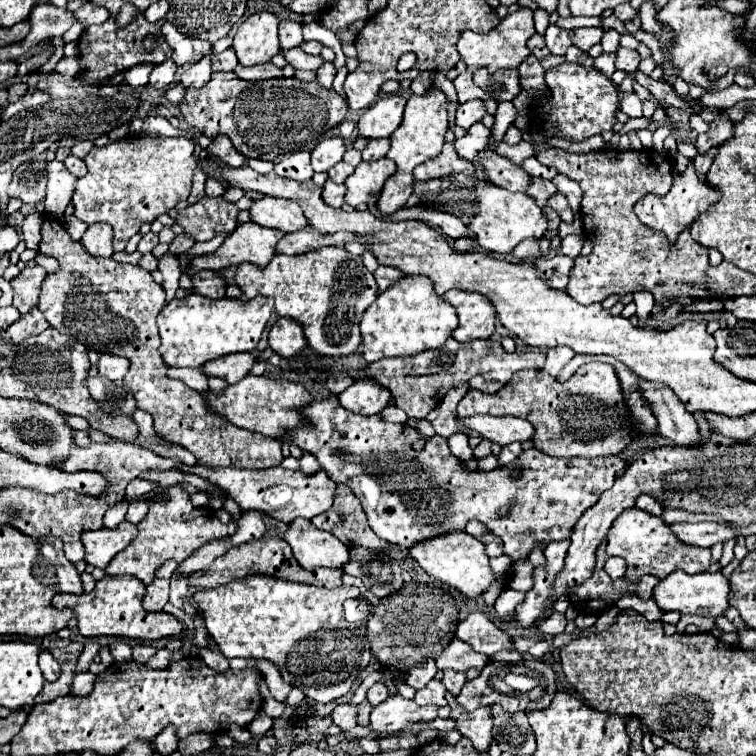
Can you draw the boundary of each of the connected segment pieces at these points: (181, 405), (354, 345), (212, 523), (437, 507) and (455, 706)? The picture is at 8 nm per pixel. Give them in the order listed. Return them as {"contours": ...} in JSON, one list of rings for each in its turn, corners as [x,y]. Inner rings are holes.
{"contours":[[[[44,218],[42,222],[40,252],[60,262],[60,270],[46,276],[38,302],[48,324],[78,340],[88,350],[130,360],[130,372],[124,376],[124,384],[134,392],[136,406],[154,416],[154,430],[160,438],[182,444],[196,454],[198,464],[206,468],[232,466],[254,470],[272,468],[282,462],[284,456],[278,440],[226,424],[226,420],[214,416],[214,412],[206,412],[206,400],[202,400],[200,392],[188,388],[182,380],[166,376],[156,326],[156,316],[166,304],[166,294],[150,272],[140,266],[90,256],[54,218]]],[[[326,246],[316,252],[308,252],[300,256],[276,254],[266,268],[258,268],[256,264],[244,262],[236,270],[236,284],[246,294],[246,298],[254,298],[258,294],[270,296],[274,300],[274,310],[278,312],[278,316],[288,316],[302,324],[304,336],[316,354],[334,356],[334,358],[354,354],[358,350],[362,314],[378,298],[376,280],[372,272],[366,270],[362,256],[350,254],[344,246]]],[[[180,486],[166,488],[166,494],[170,496],[170,500],[164,504],[156,502],[150,506],[148,514],[138,524],[140,534],[130,542],[128,548],[124,548],[112,558],[112,562],[106,568],[106,574],[130,574],[142,580],[144,584],[150,584],[156,568],[164,560],[172,558],[176,562],[182,562],[202,544],[214,538],[224,538],[228,534],[226,524],[220,522],[216,512],[210,512],[208,508],[194,508],[188,500],[188,492],[184,492]]],[[[330,396],[330,398],[320,400],[320,402],[312,402],[310,406],[306,406],[306,408],[302,410],[302,414],[306,416],[306,420],[308,420],[312,426],[302,428],[302,430],[296,430],[294,436],[284,436],[282,440],[294,442],[294,444],[298,444],[302,450],[314,454],[314,456],[318,458],[318,462],[320,462],[320,468],[324,468],[324,470],[328,472],[328,476],[330,476],[334,482],[346,484],[346,486],[352,488],[352,492],[354,492],[354,494],[358,496],[358,500],[362,502],[362,508],[364,508],[364,512],[366,512],[366,516],[368,516],[368,522],[370,522],[372,530],[376,532],[376,536],[382,538],[382,540],[386,540],[386,542],[390,542],[390,544],[404,546],[404,548],[412,548],[412,546],[418,544],[420,540],[428,540],[428,538],[434,538],[434,536],[440,536],[440,534],[446,534],[446,532],[452,532],[452,530],[464,530],[470,520],[480,520],[480,522],[484,522],[484,524],[490,528],[492,534],[496,534],[496,536],[502,538],[504,548],[506,548],[504,554],[508,554],[510,560],[526,558],[528,552],[532,550],[534,542],[544,542],[544,544],[548,544],[548,542],[554,542],[554,540],[570,540],[572,528],[574,528],[574,524],[578,522],[578,518],[580,518],[590,506],[594,506],[594,504],[598,502],[598,498],[600,498],[600,494],[602,494],[604,490],[608,490],[608,488],[614,484],[616,470],[628,466],[628,462],[622,460],[620,456],[604,456],[604,458],[552,458],[552,456],[546,456],[544,452],[540,452],[538,448],[530,448],[530,450],[524,450],[522,456],[520,456],[514,464],[510,464],[510,466],[498,466],[498,468],[494,468],[494,470],[490,470],[490,472],[482,472],[482,470],[474,470],[474,472],[472,472],[472,470],[466,470],[464,464],[450,452],[446,438],[442,438],[442,436],[432,436],[432,438],[426,438],[426,440],[424,440],[424,436],[422,436],[416,428],[410,428],[410,426],[406,426],[406,424],[396,424],[396,422],[384,422],[382,414],[358,416],[356,412],[350,412],[350,410],[342,408],[342,404],[338,404],[338,398],[336,398],[336,396]],[[418,440],[422,440],[422,442],[420,442],[420,448],[416,450],[414,444],[416,444]],[[516,468],[520,470],[520,478],[512,478],[512,470],[516,470]],[[500,508],[510,508],[510,512],[508,512],[506,516],[500,516],[500,514],[498,514]]],[[[450,692],[446,694],[446,700],[448,706],[452,708],[450,718],[456,720],[456,730],[462,736],[470,738],[470,742],[478,752],[488,750],[488,744],[492,742],[492,726],[494,726],[494,718],[490,716],[490,706],[482,706],[474,712],[466,712]]]]}

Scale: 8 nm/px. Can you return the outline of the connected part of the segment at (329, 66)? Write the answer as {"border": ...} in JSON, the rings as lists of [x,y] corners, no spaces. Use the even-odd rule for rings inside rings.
{"border":[[[324,63],[317,71],[317,81],[325,88],[333,88],[333,80],[335,77],[335,68],[333,63]]]}

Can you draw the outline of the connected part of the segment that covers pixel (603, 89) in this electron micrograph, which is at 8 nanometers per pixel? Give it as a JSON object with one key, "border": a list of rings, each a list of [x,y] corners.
{"border":[[[564,62],[560,66],[550,68],[544,74],[544,80],[546,80],[546,86],[550,90],[550,96],[544,102],[538,100],[538,102],[534,102],[528,108],[528,114],[530,114],[528,128],[530,130],[540,132],[544,138],[566,138],[570,142],[582,142],[582,140],[588,140],[594,134],[602,134],[606,130],[612,130],[612,126],[616,124],[618,94],[616,94],[614,84],[598,68],[594,68],[594,66],[586,68],[582,64],[568,64],[568,62]]]}

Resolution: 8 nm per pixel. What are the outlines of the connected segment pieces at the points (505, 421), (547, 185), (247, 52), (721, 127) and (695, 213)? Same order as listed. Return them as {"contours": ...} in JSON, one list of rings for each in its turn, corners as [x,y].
{"contours":[[[[476,414],[470,418],[462,418],[462,424],[468,430],[476,430],[482,438],[488,438],[500,446],[508,446],[512,442],[526,442],[534,438],[534,426],[522,418]]],[[[530,178],[530,188],[528,188],[528,196],[532,196],[538,206],[546,206],[548,196],[556,194],[556,186],[552,180],[538,180],[538,178]]],[[[258,10],[242,22],[234,34],[232,48],[236,50],[242,66],[270,62],[280,52],[278,44],[278,18],[268,10]]],[[[720,110],[720,112],[716,114],[716,118],[710,122],[708,132],[698,134],[698,140],[696,140],[698,152],[706,152],[706,150],[710,150],[712,146],[730,140],[732,132],[734,132],[734,122],[726,116],[724,110]]],[[[694,160],[688,162],[686,170],[676,174],[674,180],[672,180],[672,190],[664,196],[656,196],[656,194],[650,194],[650,196],[644,196],[638,200],[638,204],[634,204],[634,214],[638,216],[638,220],[642,220],[642,224],[654,228],[654,230],[662,230],[666,232],[666,236],[674,242],[674,238],[686,228],[686,224],[692,224],[692,220],[696,220],[702,212],[708,210],[710,204],[718,202],[720,200],[720,194],[718,190],[710,188],[708,180],[702,180],[698,174],[696,174],[696,168],[694,168]]]]}

